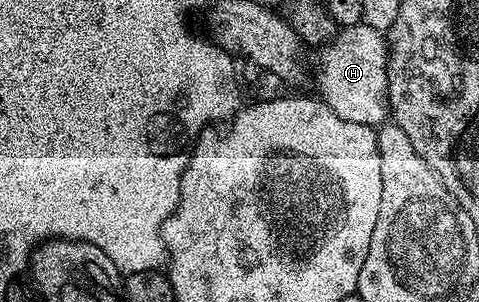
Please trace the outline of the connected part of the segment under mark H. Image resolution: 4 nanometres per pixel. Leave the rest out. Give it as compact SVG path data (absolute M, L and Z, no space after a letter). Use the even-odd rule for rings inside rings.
M362 24L342 27L335 37L322 47L319 58L319 90L321 101L341 120L365 124L372 128L386 123L389 118L387 104L387 60L389 47L384 31Z

